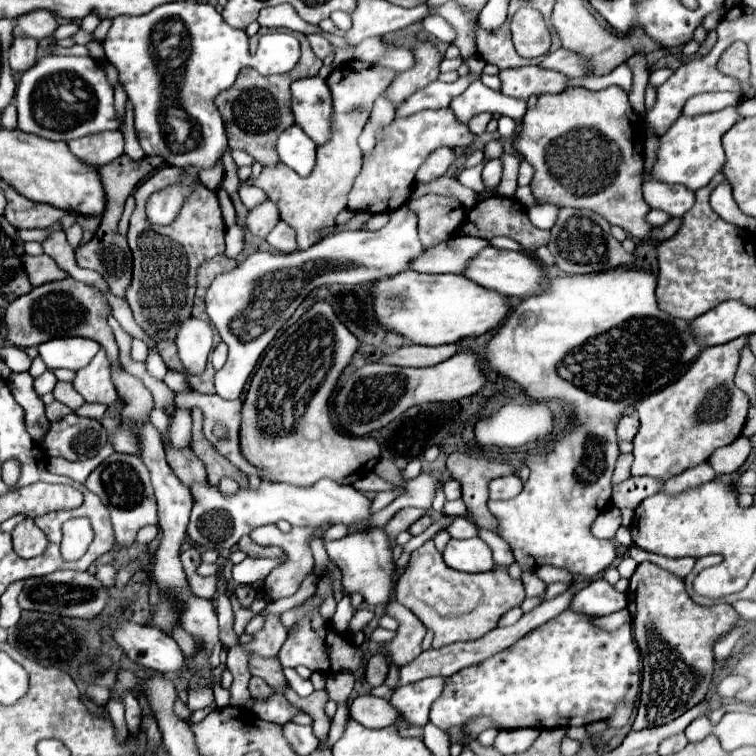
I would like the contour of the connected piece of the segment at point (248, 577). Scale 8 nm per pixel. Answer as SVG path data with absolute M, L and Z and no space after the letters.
M246 557L242 563L232 567L232 579L238 585L254 585L256 581L264 581L268 577L268 573L280 563L284 563L284 557L276 559L276 561L274 559Z

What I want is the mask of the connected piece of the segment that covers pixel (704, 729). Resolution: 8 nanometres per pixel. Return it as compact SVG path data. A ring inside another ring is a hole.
M700 715L700 717L696 717L688 727L686 727L686 737L690 739L690 741L702 741L708 733L712 733L712 723L708 721L708 717L706 715Z

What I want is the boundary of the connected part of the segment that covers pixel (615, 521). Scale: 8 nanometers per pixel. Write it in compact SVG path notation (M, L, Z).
M610 507L608 511L600 513L592 523L592 535L600 539L612 539L618 527L620 527L620 509Z

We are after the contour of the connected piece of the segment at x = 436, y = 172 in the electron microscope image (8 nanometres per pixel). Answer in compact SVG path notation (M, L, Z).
M440 147L428 155L428 159L422 163L422 167L416 173L416 181L428 183L432 179L438 179L446 173L446 169L454 163L456 153L450 147Z

